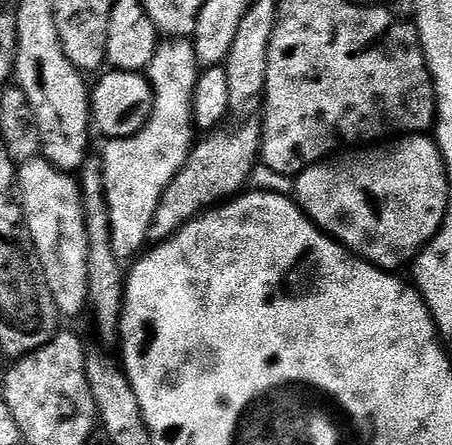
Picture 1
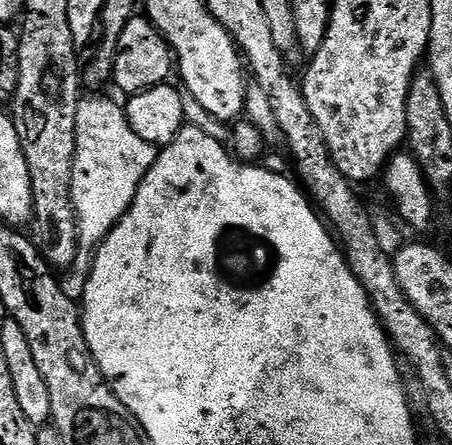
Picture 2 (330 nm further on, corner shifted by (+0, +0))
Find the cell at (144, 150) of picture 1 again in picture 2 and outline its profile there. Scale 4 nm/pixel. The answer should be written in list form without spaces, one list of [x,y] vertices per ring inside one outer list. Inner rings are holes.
[[[92,94],[89,100],[88,97],[81,99],[78,122],[76,123],[76,157],[74,158],[74,174],[72,175],[72,201],[74,202],[76,221],[78,222],[80,249],[74,258],[74,262],[70,265],[70,270],[65,271],[60,280],[62,290],[71,300],[79,301],[83,297],[88,275],[92,273],[92,267],[96,261],[96,251],[98,251],[106,237],[110,235],[112,227],[126,214],[126,210],[134,202],[142,178],[146,178],[150,166],[154,166],[156,161],[157,145],[145,140],[127,139],[108,140],[108,104],[100,97],[100,94]]]

